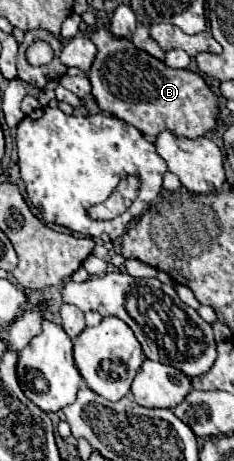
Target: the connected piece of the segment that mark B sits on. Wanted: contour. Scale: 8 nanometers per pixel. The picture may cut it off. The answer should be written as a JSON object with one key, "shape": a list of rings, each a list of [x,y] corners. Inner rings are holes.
{"shape":[[[108,30],[94,32],[92,42],[96,44],[98,54],[88,78],[92,82],[92,94],[102,110],[112,112],[116,118],[136,126],[150,138],[156,138],[162,130],[170,130],[184,138],[198,138],[216,128],[216,96],[198,74],[168,68],[164,62],[136,50],[130,40],[112,38]]]}

